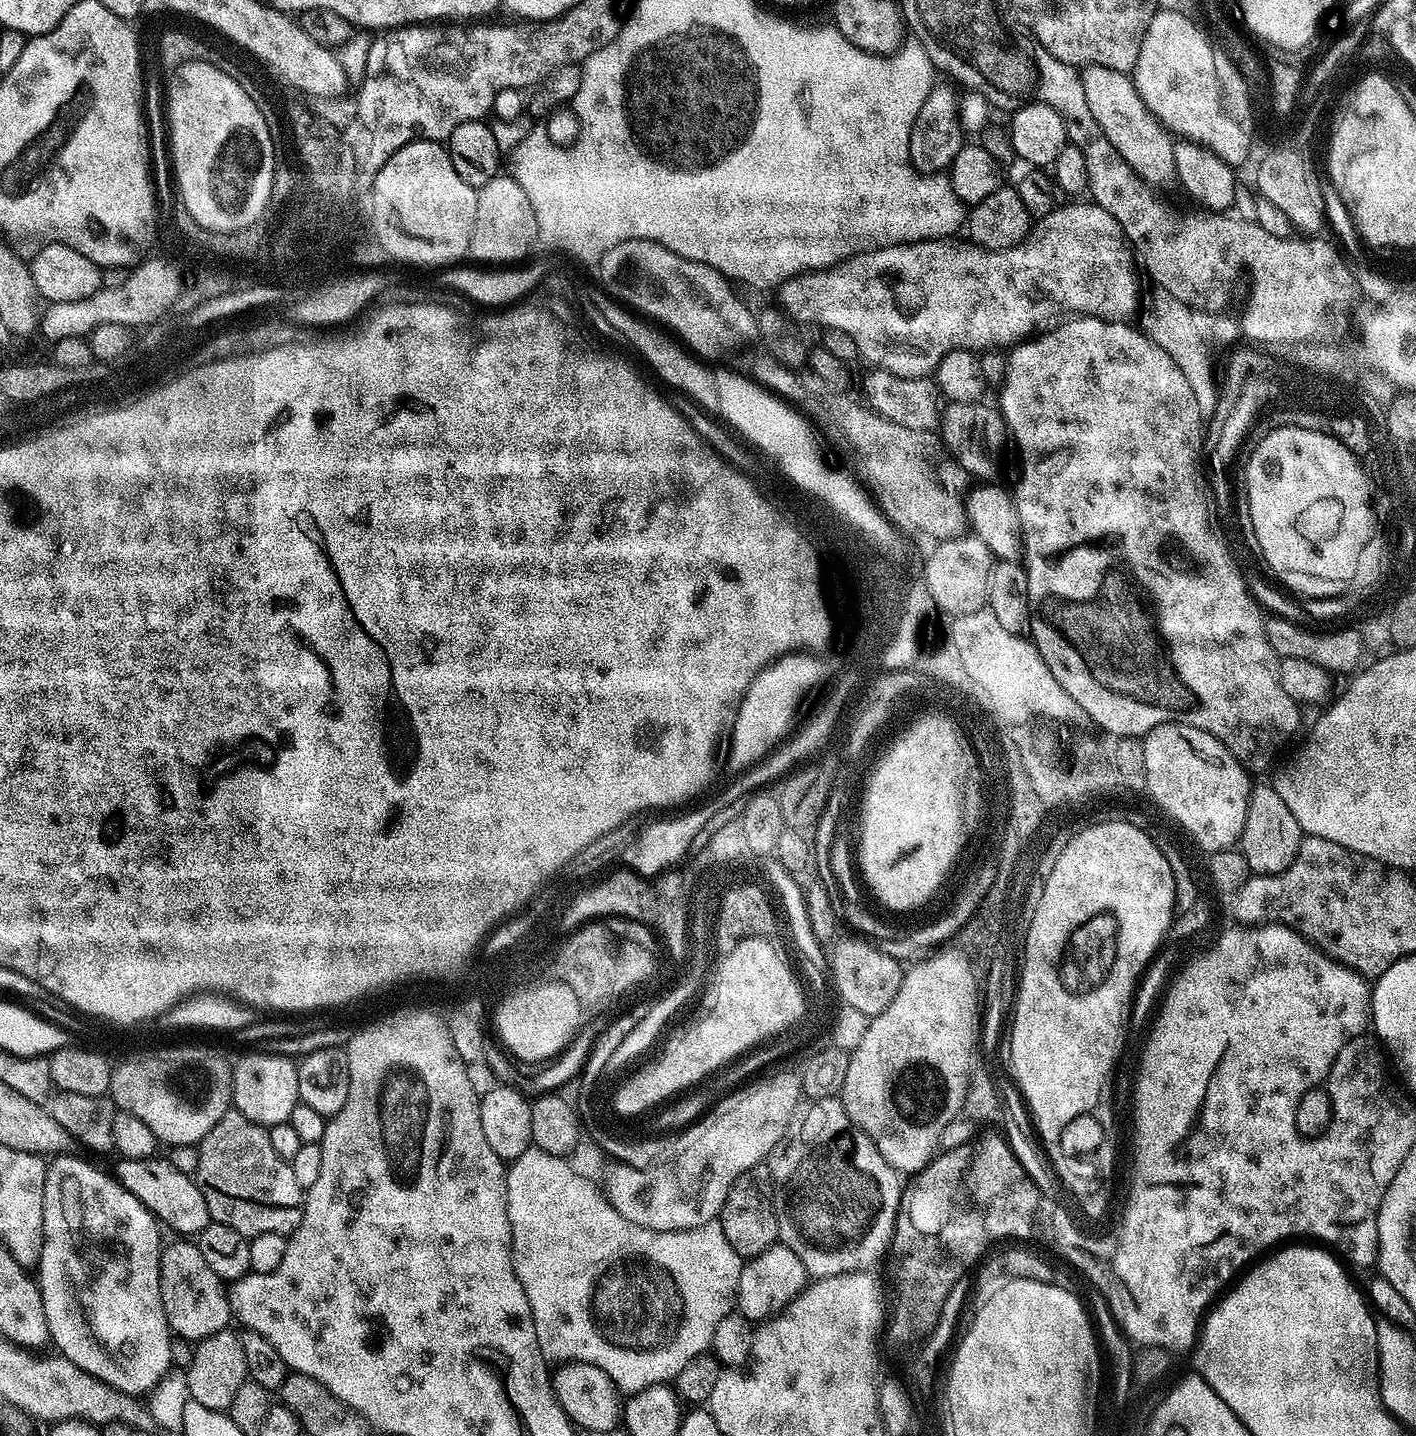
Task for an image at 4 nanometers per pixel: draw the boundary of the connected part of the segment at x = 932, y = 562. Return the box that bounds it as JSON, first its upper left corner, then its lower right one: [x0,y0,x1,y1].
[922,535,994,617]

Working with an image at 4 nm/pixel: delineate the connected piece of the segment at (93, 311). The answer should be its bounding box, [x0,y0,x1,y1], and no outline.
[39,262,178,342]

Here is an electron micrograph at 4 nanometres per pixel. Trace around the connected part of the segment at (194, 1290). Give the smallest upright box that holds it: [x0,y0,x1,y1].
[160,1238,233,1342]

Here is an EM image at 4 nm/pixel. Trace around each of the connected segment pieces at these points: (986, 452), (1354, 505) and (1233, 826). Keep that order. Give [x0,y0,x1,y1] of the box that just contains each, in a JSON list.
[[940,402,1010,482],[1244,426,1372,574],[1143,724,1253,847]]

